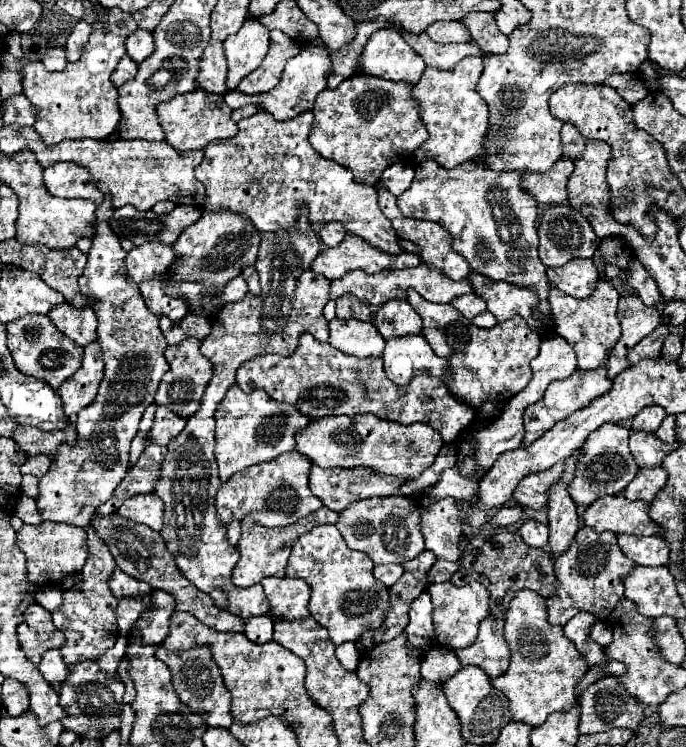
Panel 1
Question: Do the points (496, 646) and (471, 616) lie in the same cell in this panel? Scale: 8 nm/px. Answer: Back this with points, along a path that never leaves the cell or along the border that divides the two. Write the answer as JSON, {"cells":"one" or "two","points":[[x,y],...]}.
{"cells":"two","points":[[455,651],[468,648],[475,643],[480,623],[490,615]]}

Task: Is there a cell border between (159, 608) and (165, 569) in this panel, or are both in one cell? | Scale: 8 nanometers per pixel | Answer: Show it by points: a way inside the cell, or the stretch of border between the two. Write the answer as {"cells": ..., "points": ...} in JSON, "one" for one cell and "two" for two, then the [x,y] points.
{"cells":"two","points":[[152,590],[161,589],[169,591],[171,594],[173,594],[173,596],[175,596],[176,598],[176,610]]}

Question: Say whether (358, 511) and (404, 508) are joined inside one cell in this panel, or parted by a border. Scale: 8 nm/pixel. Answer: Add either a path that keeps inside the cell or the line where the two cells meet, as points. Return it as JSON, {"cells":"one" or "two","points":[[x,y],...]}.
{"cells":"one","points":[[381,513],[396,503]]}

